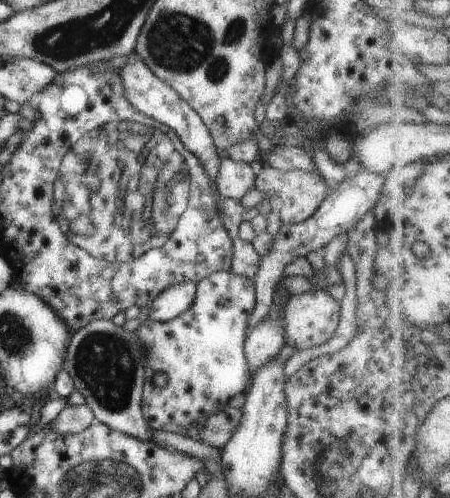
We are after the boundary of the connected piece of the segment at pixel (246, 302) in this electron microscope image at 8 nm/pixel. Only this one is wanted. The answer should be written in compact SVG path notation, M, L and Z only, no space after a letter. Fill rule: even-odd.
M230 271L214 272L212 275L205 277L202 281L197 283L197 294L194 297L193 302L190 304L188 309L180 315L165 322L153 322L152 320L146 320L135 330L135 333L140 340L150 342L148 343L148 369L146 369L146 380L143 383L141 408L143 418L152 430L167 431L175 434L182 434L184 437L187 437L186 430L194 419L198 419L198 417L204 415L207 415L208 417L208 415L210 415L210 413L212 413L212 411L214 411L214 409L216 409L219 405L232 405L233 400L240 395L244 389L246 389L248 383L250 383L250 379L247 377L249 367L244 349L246 337L245 329L249 317L251 316L251 311L255 308L256 300L257 291L254 282L250 278L234 275ZM157 371L163 371L168 374L168 385L162 389L156 389L156 387L152 384L154 374Z

